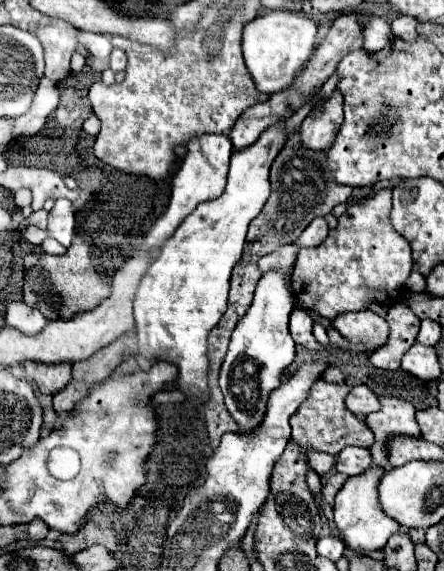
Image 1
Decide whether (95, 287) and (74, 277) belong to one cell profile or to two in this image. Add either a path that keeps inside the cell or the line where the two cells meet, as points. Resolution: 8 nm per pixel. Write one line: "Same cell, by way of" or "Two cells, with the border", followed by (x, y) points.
Same cell, by way of (82, 287)

